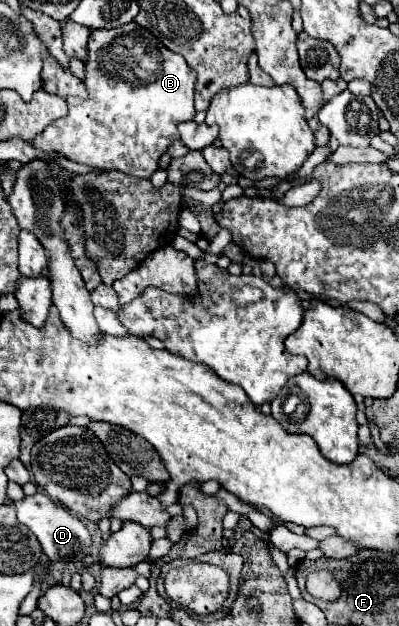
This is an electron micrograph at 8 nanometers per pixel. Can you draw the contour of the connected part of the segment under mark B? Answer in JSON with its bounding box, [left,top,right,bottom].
[31,22,195,178]

